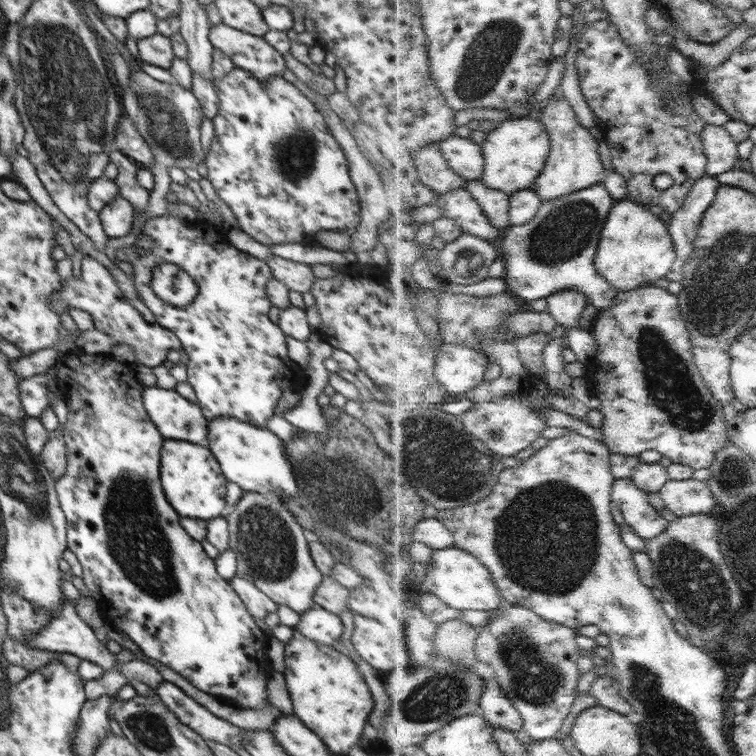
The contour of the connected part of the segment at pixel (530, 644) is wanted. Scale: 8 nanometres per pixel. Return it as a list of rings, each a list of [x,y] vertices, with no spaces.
[[[512,605],[508,608],[500,608],[503,612],[490,619],[484,627],[480,628],[480,636],[477,640],[476,656],[480,660],[478,669],[482,674],[491,673],[502,684],[502,690],[507,698],[512,700],[514,706],[524,716],[524,730],[532,739],[551,739],[560,732],[564,726],[564,720],[570,716],[576,700],[578,700],[578,688],[582,680],[580,660],[582,655],[589,654],[580,648],[578,635],[579,629],[566,626],[546,619],[534,609],[524,605]]]

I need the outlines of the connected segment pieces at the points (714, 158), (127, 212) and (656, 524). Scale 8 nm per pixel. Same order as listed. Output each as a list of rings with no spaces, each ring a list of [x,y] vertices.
[[[707,125],[703,139],[710,159],[708,175],[721,175],[735,169],[736,162],[741,160],[740,145],[726,125]]]
[[[121,194],[99,212],[102,228],[109,238],[122,238],[132,232],[132,223],[135,212],[128,200]]]
[[[632,477],[617,480],[613,490],[614,505],[622,510],[627,524],[632,525],[647,542],[668,531],[672,523],[662,518],[660,510],[650,504],[648,494]]]

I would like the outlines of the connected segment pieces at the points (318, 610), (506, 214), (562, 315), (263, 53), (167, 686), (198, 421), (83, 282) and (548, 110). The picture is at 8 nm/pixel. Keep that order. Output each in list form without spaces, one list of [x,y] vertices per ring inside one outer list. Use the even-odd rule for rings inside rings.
[[[315,605],[301,614],[300,622],[293,630],[300,631],[312,641],[332,646],[334,640],[342,636],[344,624],[337,614]]]
[[[481,179],[470,181],[468,189],[474,193],[474,196],[478,197],[480,204],[491,218],[494,226],[506,232],[512,225],[511,196],[506,192],[486,186]]]
[[[560,290],[548,299],[548,310],[558,320],[561,332],[567,332],[580,326],[589,303],[588,296],[580,290]]]
[[[221,23],[210,29],[209,40],[214,50],[228,56],[235,67],[250,72],[260,81],[283,74],[285,58],[264,37],[254,36]]]
[[[164,681],[156,688],[156,692],[178,720],[197,732],[205,741],[214,740],[226,746],[244,747],[242,740],[246,738],[246,729],[216,717],[178,686]]]
[[[145,387],[142,403],[153,426],[164,439],[184,440],[204,447],[208,445],[209,421],[197,404],[183,398],[176,390]]]
[[[84,256],[81,261],[80,277],[72,277],[62,282],[62,288],[50,296],[50,305],[56,309],[56,313],[61,316],[68,313],[70,308],[80,308],[84,312],[91,314],[95,328],[103,330],[112,336],[120,344],[128,344],[136,358],[137,363],[144,364],[150,368],[163,364],[170,349],[180,350],[182,344],[180,339],[171,330],[166,330],[157,323],[150,323],[142,317],[142,314],[130,305],[129,300],[118,288],[118,282],[110,273],[106,266],[100,264],[98,260]]]
[[[551,97],[549,105],[543,110],[537,109],[537,112],[546,130],[552,134],[552,154],[536,185],[536,191],[542,195],[542,200],[549,202],[602,183],[608,174],[606,164],[600,156],[601,133],[582,125],[574,106],[566,97]]]

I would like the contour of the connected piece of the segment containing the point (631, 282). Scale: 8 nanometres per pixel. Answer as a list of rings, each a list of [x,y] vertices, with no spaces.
[[[628,196],[614,206],[596,258],[596,267],[619,291],[638,288],[679,268],[679,254],[668,221],[647,204]]]

